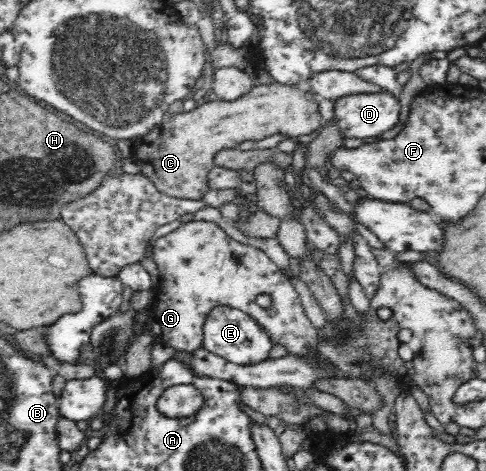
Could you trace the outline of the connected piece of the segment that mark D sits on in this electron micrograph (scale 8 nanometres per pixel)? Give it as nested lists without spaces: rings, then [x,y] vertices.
[[[390,92],[358,93],[334,100],[333,119],[336,120],[336,126],[344,137],[373,140],[381,133],[392,129],[398,123],[398,117],[400,117],[400,103],[398,97]]]

